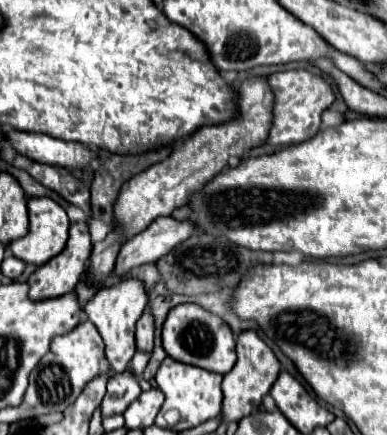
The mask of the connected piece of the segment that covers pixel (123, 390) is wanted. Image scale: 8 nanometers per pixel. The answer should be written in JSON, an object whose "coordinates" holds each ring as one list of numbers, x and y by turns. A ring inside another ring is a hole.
{"coordinates":[[125,369,123,373,117,373,107,383,107,395,101,403,103,415,119,415,123,413,131,401,135,401,141,393,141,387,137,383,137,377,131,373,131,369]]}

